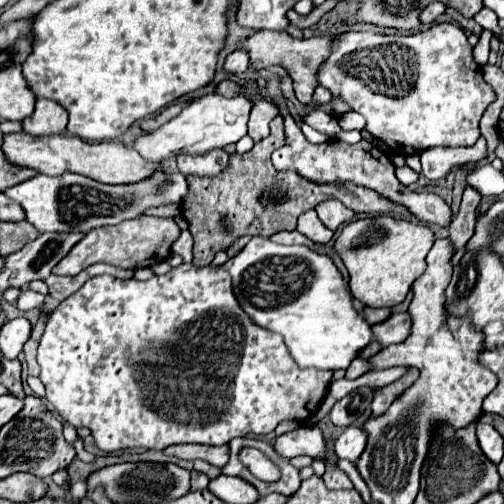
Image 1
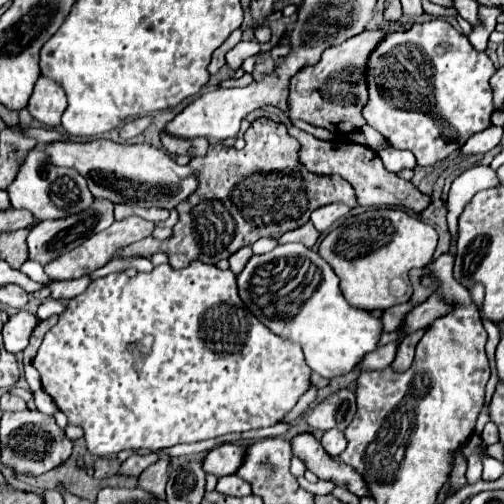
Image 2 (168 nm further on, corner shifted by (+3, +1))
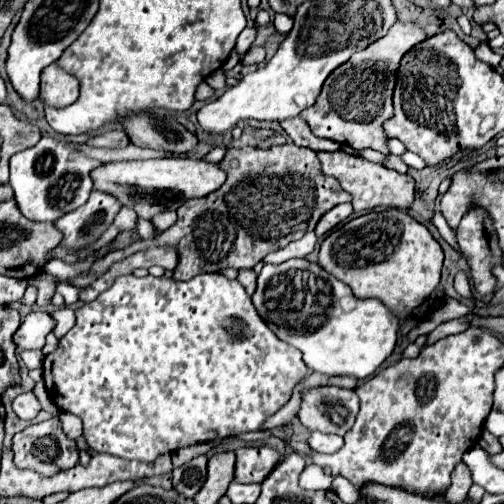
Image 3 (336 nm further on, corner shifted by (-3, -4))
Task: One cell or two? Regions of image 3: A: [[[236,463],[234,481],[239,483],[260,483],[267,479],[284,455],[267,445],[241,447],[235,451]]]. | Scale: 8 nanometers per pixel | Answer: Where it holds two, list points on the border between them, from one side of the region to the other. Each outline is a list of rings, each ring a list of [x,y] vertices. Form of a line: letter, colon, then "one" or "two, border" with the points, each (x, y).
A: one

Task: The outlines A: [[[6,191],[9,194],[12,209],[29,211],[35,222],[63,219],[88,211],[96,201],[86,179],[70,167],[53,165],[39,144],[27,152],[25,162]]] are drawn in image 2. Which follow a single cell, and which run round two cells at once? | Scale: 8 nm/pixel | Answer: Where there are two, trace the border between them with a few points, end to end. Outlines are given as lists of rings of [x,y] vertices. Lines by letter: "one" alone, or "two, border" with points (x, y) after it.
A: one

